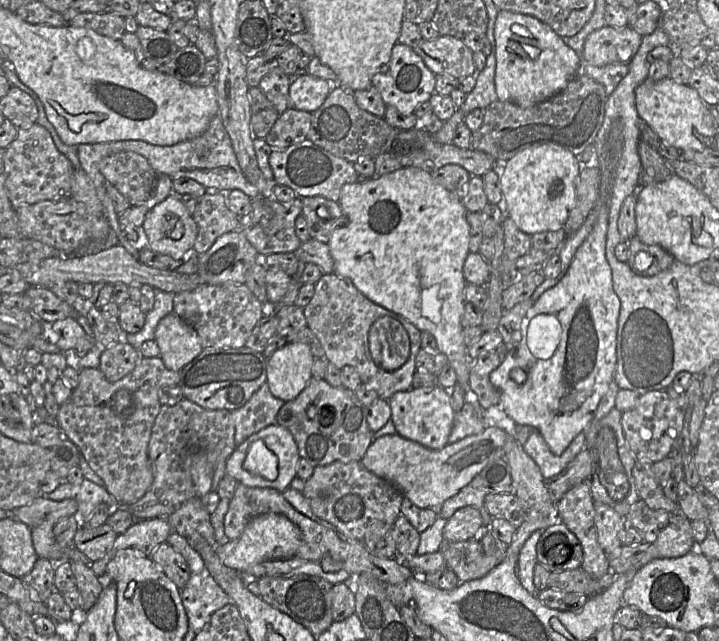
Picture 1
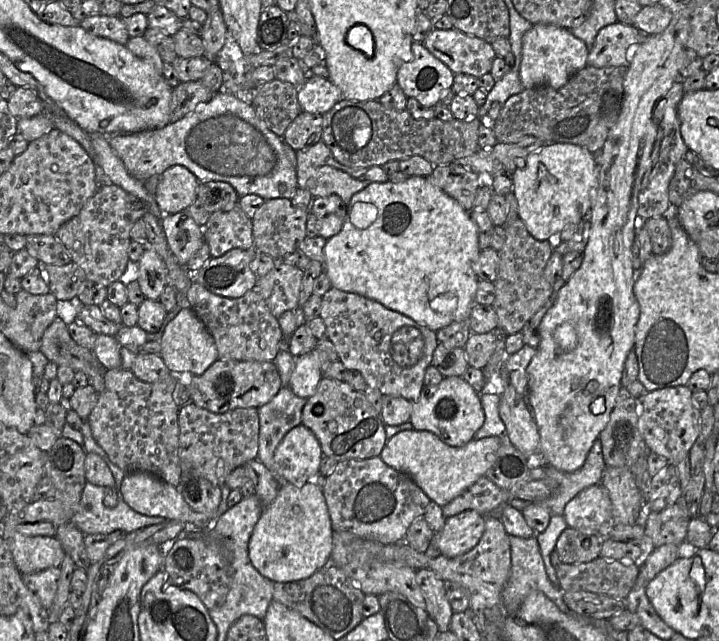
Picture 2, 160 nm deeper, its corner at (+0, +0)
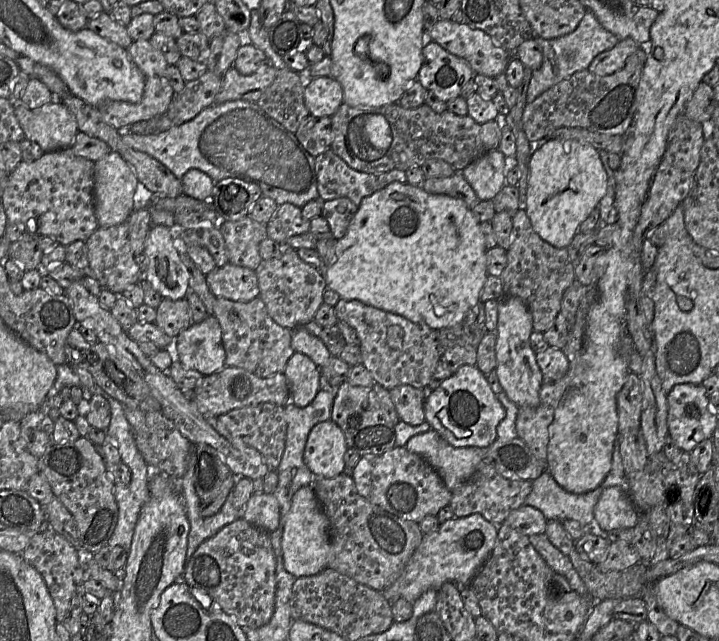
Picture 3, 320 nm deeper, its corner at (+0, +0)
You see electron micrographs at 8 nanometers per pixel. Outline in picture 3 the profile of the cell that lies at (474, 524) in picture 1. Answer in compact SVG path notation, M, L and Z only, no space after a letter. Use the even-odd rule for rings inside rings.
M479 514L452 518L440 525L437 531L423 536L407 562L402 575L382 592L391 603L399 598L410 602L417 600L429 589L438 589L446 582L465 587L485 563L497 540L498 526Z

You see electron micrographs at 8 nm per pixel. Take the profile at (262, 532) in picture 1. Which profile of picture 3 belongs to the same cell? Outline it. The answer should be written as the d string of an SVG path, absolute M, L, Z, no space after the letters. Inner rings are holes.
M312 486L301 487L291 499L289 512L281 518L281 551L285 570L296 578L313 576L328 566L331 556L330 524Z

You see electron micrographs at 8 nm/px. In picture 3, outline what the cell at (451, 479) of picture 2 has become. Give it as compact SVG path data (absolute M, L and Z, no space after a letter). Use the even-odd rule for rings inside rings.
M433 429L411 437L404 447L422 457L452 492L485 460L484 448L453 447Z

